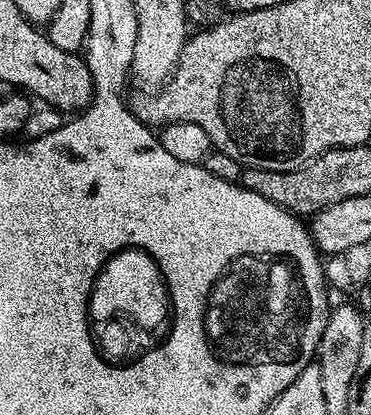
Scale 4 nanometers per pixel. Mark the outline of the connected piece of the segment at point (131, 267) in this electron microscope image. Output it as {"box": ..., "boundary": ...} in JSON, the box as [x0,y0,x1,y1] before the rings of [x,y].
{"box":[93,252,181,350],"boundary":[[[127,252],[115,258],[107,266],[107,270],[103,272],[97,284],[97,290],[93,296],[93,314],[97,318],[103,318],[117,310],[131,312],[143,326],[159,326],[159,350],[171,342],[181,320],[177,296],[167,290],[163,280],[157,276],[157,270],[151,264],[151,260],[137,252]]]}

